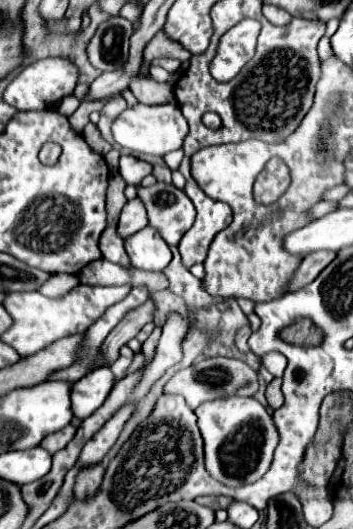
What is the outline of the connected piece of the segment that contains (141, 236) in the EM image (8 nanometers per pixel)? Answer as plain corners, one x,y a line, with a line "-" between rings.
151,227
127,237
125,251
131,259
131,265
143,271
161,273
171,263
171,249

